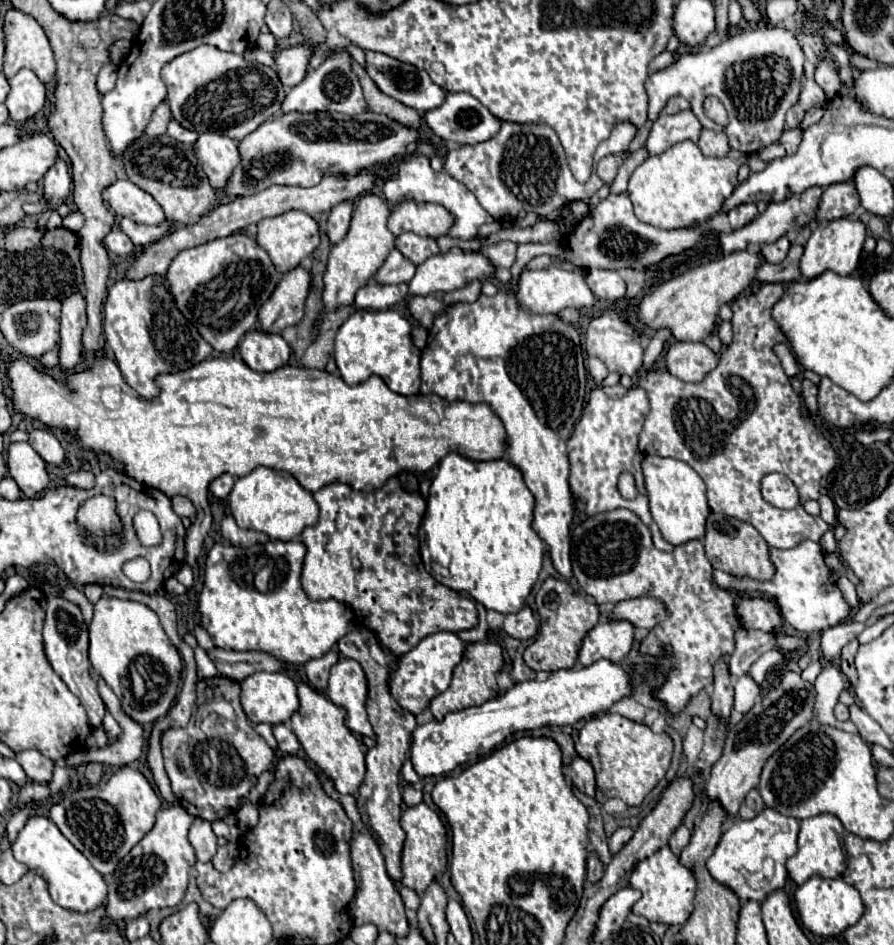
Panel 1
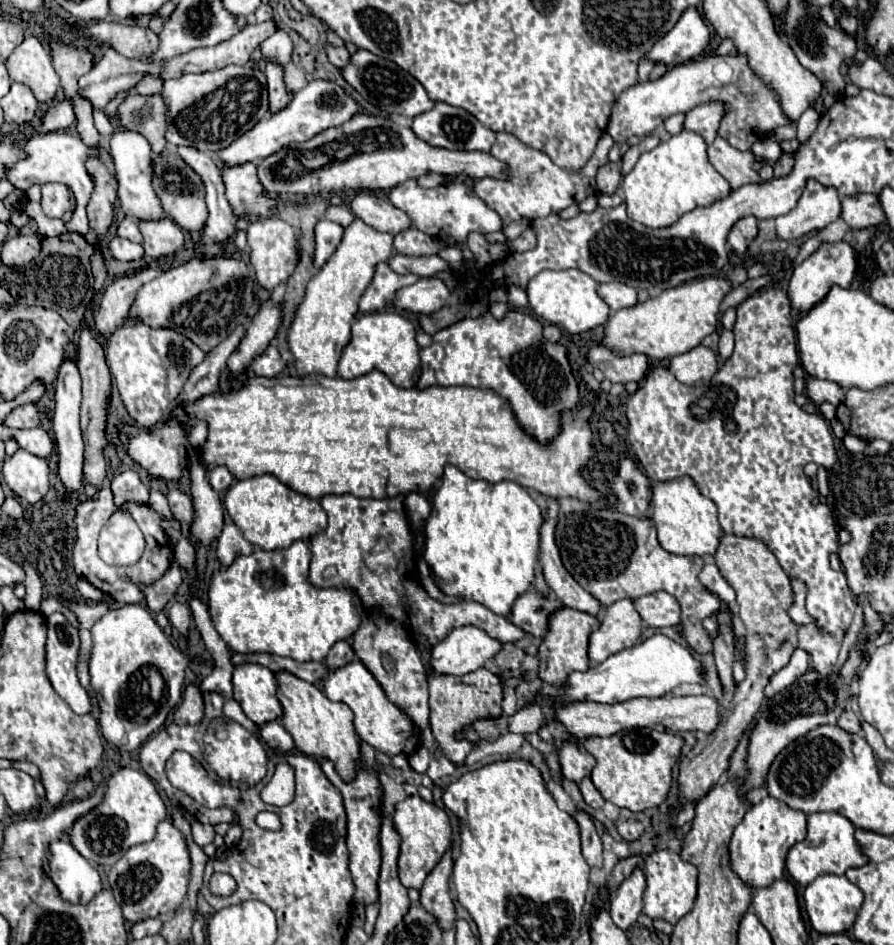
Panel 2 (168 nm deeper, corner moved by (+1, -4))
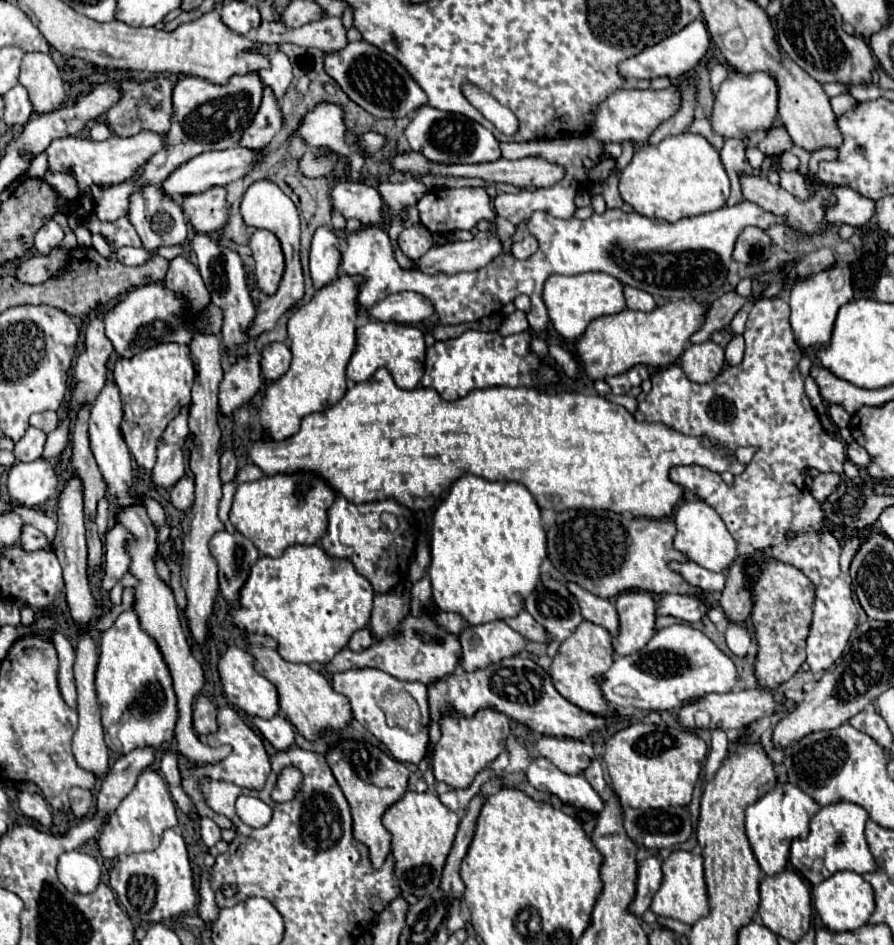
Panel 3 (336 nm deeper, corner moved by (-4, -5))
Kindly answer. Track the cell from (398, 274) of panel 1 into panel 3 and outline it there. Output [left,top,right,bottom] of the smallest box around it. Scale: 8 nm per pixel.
[417,233,501,273]

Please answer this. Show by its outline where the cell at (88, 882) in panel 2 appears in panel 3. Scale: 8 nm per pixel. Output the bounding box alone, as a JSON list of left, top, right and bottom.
[59,851,101,893]

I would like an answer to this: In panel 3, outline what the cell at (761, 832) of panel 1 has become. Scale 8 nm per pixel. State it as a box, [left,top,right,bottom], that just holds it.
[745,783,821,875]

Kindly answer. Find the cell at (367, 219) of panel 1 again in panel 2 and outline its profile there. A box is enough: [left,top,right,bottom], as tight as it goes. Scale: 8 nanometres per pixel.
[288,220,392,378]

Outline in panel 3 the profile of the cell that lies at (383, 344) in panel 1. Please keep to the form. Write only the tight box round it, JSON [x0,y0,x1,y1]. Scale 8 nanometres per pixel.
[347,319,425,389]

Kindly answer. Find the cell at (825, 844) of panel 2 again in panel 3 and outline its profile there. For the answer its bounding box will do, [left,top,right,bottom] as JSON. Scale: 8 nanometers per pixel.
[791,803,875,885]

